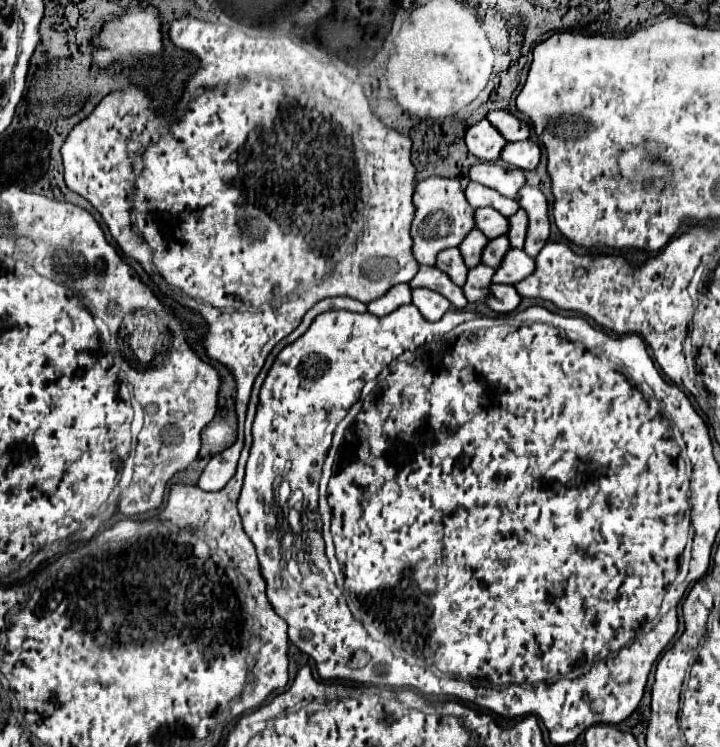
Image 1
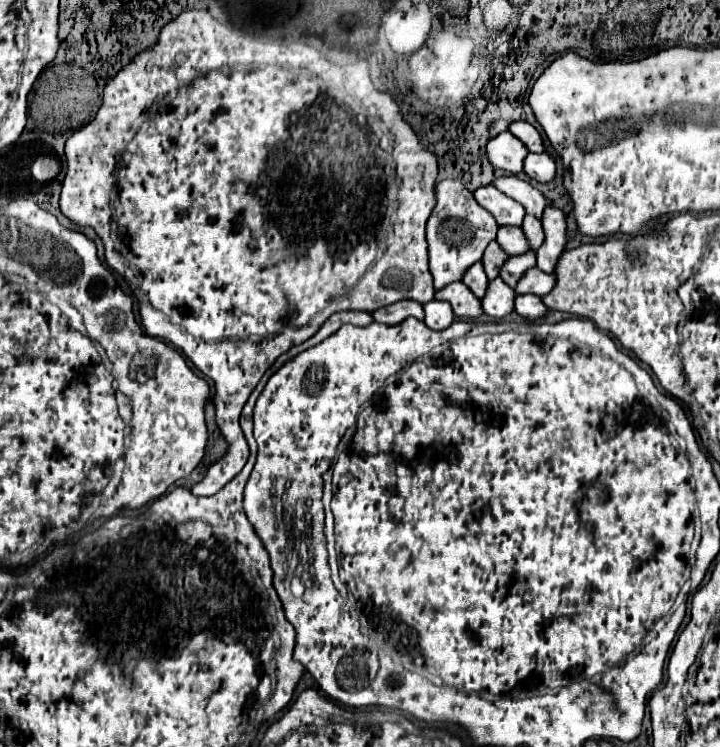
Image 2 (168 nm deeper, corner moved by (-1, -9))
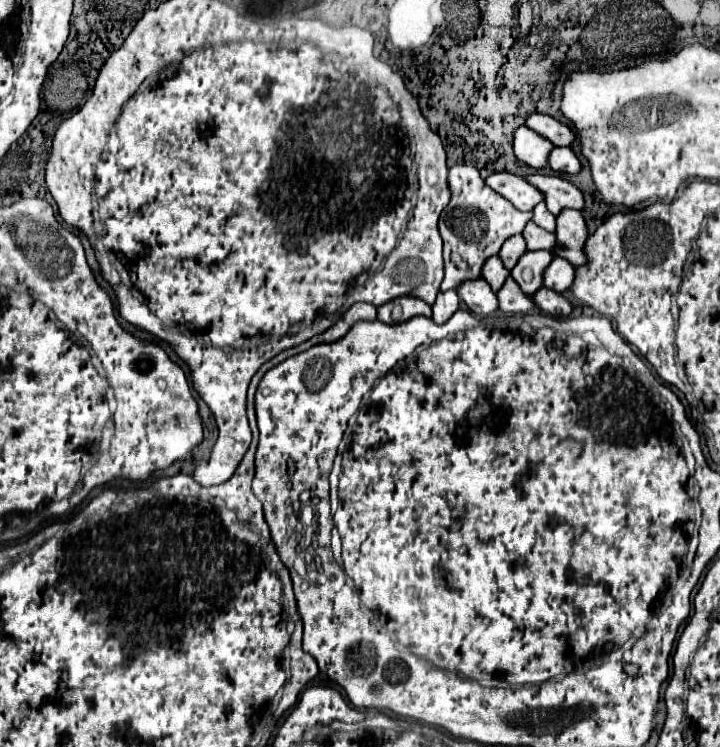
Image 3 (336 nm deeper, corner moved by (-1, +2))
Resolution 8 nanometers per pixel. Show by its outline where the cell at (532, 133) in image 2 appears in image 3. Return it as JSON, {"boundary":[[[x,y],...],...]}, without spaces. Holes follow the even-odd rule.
{"boundary":[[[531,114],[531,116],[527,118],[527,126],[529,126],[531,130],[543,134],[545,138],[549,138],[555,146],[571,146],[573,140],[575,140],[575,132],[573,132],[567,124],[555,120],[553,116]]]}

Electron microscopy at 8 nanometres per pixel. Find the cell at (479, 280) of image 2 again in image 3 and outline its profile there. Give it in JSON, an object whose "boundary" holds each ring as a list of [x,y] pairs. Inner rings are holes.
{"boundary":[[[499,256],[489,258],[489,260],[485,262],[485,266],[483,266],[483,278],[491,284],[491,288],[493,288],[495,292],[499,292],[499,288],[505,284],[505,280],[507,280],[509,274],[511,274],[511,272],[503,266],[503,262],[499,260]]]}

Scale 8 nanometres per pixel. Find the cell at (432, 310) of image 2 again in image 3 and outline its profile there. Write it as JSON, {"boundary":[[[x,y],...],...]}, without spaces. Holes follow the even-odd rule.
{"boundary":[[[449,290],[449,292],[439,292],[435,304],[433,304],[433,320],[437,324],[445,324],[459,308],[459,296],[457,292]]]}

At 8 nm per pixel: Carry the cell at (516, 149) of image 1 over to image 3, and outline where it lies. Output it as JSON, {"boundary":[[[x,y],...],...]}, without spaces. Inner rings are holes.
{"boundary":[[[553,148],[551,156],[549,156],[549,168],[553,172],[561,172],[561,174],[579,174],[581,160],[571,148]]]}

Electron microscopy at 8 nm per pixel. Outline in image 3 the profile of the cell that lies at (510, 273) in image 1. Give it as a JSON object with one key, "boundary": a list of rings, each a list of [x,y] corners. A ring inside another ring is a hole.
{"boundary":[[[555,258],[543,274],[545,286],[557,292],[569,290],[573,280],[575,280],[575,266],[569,260],[561,260],[561,258]]]}

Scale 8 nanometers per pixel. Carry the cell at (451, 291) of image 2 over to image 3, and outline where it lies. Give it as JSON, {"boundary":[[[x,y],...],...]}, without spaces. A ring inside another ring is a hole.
{"boundary":[[[483,278],[473,280],[471,284],[463,284],[461,288],[457,288],[457,294],[467,304],[467,308],[477,316],[487,316],[497,310],[497,296]]]}

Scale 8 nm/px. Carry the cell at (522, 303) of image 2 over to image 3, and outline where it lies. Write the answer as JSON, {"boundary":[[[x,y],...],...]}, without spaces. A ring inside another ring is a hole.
{"boundary":[[[549,288],[537,290],[533,294],[533,300],[543,312],[547,312],[551,316],[569,316],[573,312],[573,304],[563,294],[549,290]]]}

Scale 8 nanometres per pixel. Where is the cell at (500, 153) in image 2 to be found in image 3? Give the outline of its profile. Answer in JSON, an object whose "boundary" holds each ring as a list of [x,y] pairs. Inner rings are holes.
{"boundary":[[[521,126],[515,132],[513,138],[513,150],[517,160],[525,162],[533,168],[545,168],[547,166],[547,154],[551,154],[551,148],[555,148],[545,136],[535,134],[531,128]]]}

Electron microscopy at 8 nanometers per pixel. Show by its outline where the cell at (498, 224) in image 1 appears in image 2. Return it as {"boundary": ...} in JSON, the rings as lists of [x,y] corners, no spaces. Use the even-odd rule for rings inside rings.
{"boundary":[[[505,225],[499,227],[497,243],[503,247],[503,251],[507,251],[507,255],[519,255],[529,251],[529,245],[521,227],[505,227]]]}

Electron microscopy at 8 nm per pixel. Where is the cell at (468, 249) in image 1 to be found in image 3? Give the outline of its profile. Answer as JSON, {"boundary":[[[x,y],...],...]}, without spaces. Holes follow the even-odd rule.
{"boundary":[[[517,234],[517,236],[511,236],[509,240],[505,240],[505,244],[499,252],[499,258],[511,270],[511,268],[515,268],[515,264],[519,262],[519,256],[523,256],[523,252],[527,252],[527,244],[525,244],[523,236]]]}

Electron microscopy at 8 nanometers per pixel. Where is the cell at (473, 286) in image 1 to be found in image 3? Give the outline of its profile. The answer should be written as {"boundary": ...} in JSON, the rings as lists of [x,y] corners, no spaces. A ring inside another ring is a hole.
{"boundary":[[[507,278],[505,286],[497,292],[497,298],[499,298],[499,310],[507,314],[527,314],[537,308],[533,298],[521,292],[519,284],[513,278]]]}

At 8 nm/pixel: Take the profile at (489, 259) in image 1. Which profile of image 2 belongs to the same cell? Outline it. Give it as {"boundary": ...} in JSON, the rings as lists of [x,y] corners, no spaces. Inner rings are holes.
{"boundary":[[[529,251],[527,255],[513,255],[507,259],[507,263],[503,263],[499,277],[509,287],[515,287],[515,283],[521,279],[521,275],[531,267],[535,267],[535,253],[533,251]]]}

